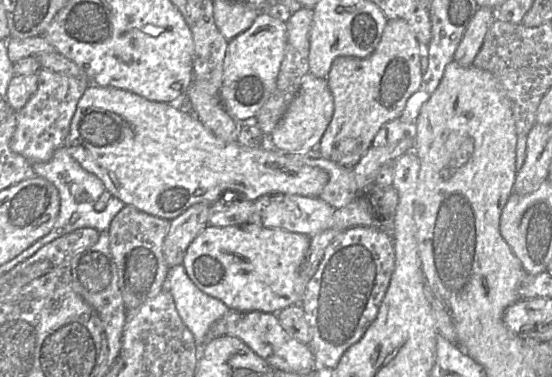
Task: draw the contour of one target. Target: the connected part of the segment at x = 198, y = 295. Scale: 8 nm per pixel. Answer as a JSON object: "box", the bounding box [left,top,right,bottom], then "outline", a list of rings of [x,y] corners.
{"box":[164,265,230,349],"outline":[[[183,265],[171,267],[167,273],[164,287],[173,297],[176,310],[194,337],[197,349],[209,340],[209,328],[218,319],[222,318],[230,309],[221,300],[202,292],[189,278]]]}

